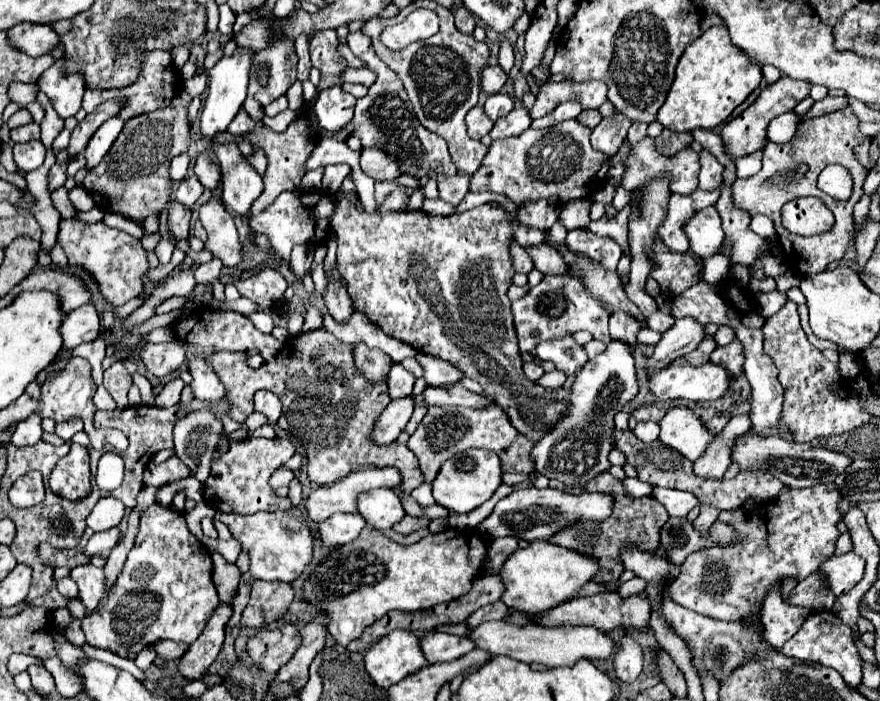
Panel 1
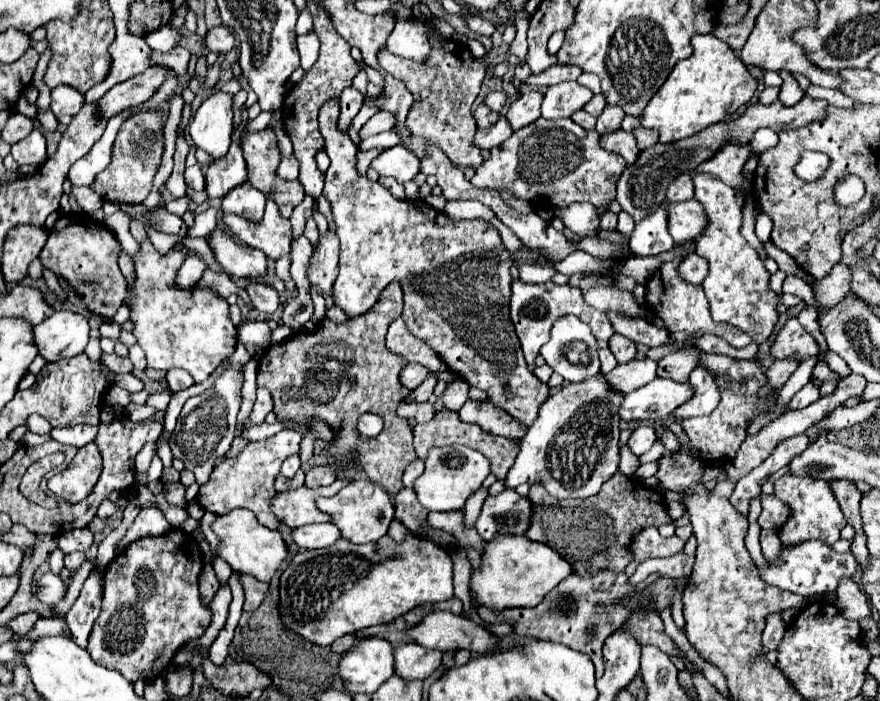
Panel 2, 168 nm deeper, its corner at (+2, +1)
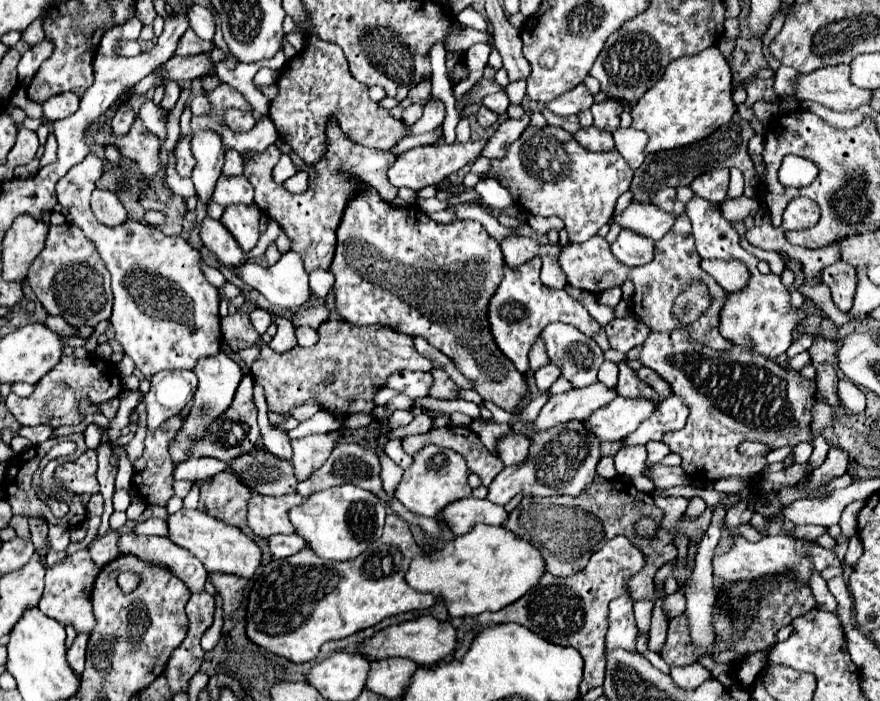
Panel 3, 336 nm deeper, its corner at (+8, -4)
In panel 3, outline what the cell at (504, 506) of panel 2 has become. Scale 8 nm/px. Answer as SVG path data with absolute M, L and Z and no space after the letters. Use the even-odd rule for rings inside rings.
M472 496L456 500L444 508L444 512L436 514L436 520L450 528L454 534L466 534L474 524L492 524L502 526L508 518L506 510L498 504L492 504L488 500L476 500Z

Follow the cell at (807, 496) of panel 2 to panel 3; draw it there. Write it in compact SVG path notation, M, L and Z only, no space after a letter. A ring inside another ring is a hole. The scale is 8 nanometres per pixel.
M796 526L796 530L794 530L794 536L796 538L804 538L804 540L810 540L810 542L814 542L820 534L824 534L828 528L824 528L824 526Z

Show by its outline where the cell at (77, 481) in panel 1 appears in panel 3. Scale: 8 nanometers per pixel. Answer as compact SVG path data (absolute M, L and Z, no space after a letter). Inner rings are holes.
M86 450L80 458L60 464L54 478L74 494L98 494L100 486L96 480L96 470L96 450Z

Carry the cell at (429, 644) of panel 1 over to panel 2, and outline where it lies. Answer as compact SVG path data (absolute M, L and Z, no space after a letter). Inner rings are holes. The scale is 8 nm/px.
M404 643L394 649L396 659L396 675L402 679L426 679L434 669L440 667L442 655L438 649L426 651L426 647L418 647L418 643Z

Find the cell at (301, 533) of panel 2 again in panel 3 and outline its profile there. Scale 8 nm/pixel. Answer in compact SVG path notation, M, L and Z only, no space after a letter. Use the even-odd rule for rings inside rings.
M282 534L268 536L266 542L268 542L270 556L274 560L276 558L288 558L288 556L300 552L302 548L306 548L306 542L300 536L296 536L296 534L290 534L290 536L282 536Z

